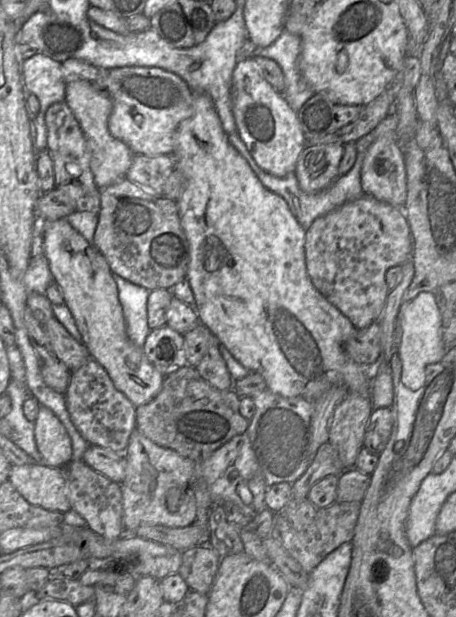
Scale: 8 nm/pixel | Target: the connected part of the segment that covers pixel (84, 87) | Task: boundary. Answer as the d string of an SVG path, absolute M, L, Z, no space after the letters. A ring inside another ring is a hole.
M77 80L66 84L65 93L65 101L84 133L90 153L90 168L97 187L101 189L120 179L126 179L134 154L124 142L114 138L109 132L108 120L113 104L108 92L95 88L87 80Z

